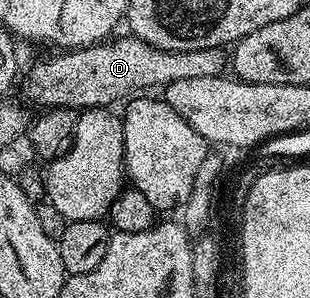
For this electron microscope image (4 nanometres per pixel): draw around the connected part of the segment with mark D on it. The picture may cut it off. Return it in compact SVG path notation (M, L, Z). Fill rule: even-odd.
M132 36L116 38L98 42L95 46L69 48L54 53L57 54L54 58L45 58L35 63L26 74L24 71L19 82L19 90L21 86L21 94L26 98L24 101L41 106L37 108L68 108L78 112L96 110L112 107L112 102L120 98L128 99L138 92L152 91L149 90L152 86L164 88L175 80L191 80L194 76L219 78L227 70L227 54L221 48L187 52L157 50L151 44Z

